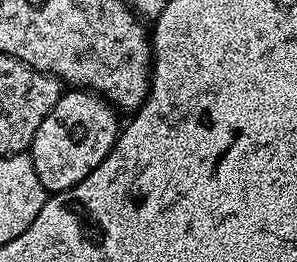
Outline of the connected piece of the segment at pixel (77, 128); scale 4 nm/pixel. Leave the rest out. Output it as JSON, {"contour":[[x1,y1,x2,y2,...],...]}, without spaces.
{"contour":[[79,87,61,92,54,111,42,119,42,127,38,127,30,150,34,171,49,195,82,183,82,179,86,179,86,175,110,155,122,128,122,121,116,116,117,110,98,93]]}

